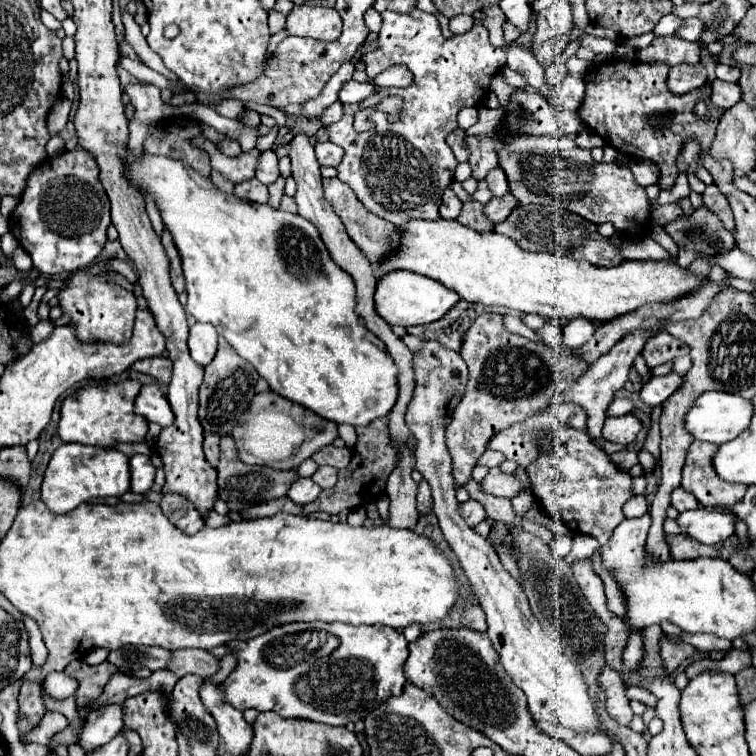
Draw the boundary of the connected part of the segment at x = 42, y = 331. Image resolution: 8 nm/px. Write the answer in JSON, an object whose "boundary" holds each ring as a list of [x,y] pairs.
{"boundary":[[[51,319],[39,321],[39,323],[31,329],[31,339],[33,339],[33,343],[39,343],[39,341],[47,339],[47,335],[51,335],[53,329],[55,329],[55,325],[51,323]]]}

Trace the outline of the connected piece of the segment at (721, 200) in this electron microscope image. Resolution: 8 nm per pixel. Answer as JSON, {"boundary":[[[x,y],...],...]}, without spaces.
{"boundary":[[[709,185],[703,193],[703,203],[707,209],[715,211],[721,217],[723,227],[727,227],[727,231],[731,231],[735,235],[735,219],[733,219],[733,211],[729,207],[729,201],[725,199],[723,193],[717,191],[715,185]]]}

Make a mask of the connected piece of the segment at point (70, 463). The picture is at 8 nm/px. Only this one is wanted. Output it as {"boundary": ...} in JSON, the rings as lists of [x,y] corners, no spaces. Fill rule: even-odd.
{"boundary":[[[63,443],[47,465],[41,485],[41,499],[53,513],[69,513],[93,497],[121,497],[129,489],[133,493],[145,493],[151,489],[153,479],[155,467],[147,455],[133,455],[129,473],[129,457],[117,449],[103,451],[99,447]]]}

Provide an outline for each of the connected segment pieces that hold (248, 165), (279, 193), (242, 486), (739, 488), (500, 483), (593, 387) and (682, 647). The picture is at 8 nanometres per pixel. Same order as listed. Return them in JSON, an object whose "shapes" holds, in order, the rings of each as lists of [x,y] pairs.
{"shapes":[[[[197,137],[193,143],[203,147],[207,153],[211,153],[211,167],[213,167],[213,171],[219,171],[231,183],[237,185],[237,183],[243,183],[243,181],[255,177],[253,171],[257,167],[257,159],[261,155],[257,149],[253,149],[249,153],[241,153],[239,157],[227,157],[211,141],[207,141],[203,137]]],[[[279,177],[275,183],[269,185],[269,205],[271,205],[273,209],[279,207],[279,201],[281,201],[281,197],[283,197],[283,187],[285,187],[285,179],[283,179],[283,177]]],[[[221,437],[219,443],[219,465],[217,465],[217,485],[219,485],[219,499],[223,499],[231,511],[241,511],[249,505],[259,505],[277,497],[285,497],[291,483],[297,479],[297,471],[277,471],[271,467],[259,467],[259,465],[245,465],[237,457],[237,449],[233,443],[233,437]]],[[[693,441],[687,453],[687,461],[683,467],[683,483],[681,487],[697,497],[697,501],[705,507],[713,505],[735,505],[743,499],[747,485],[743,483],[727,483],[715,475],[711,465],[711,457],[719,447],[713,443]]],[[[493,467],[489,471],[489,475],[483,479],[481,483],[483,491],[497,495],[497,497],[507,497],[513,499],[515,495],[519,495],[527,485],[521,483],[521,479],[517,475],[505,475],[499,467]]],[[[635,331],[627,337],[623,337],[607,355],[603,355],[597,363],[593,363],[589,367],[587,375],[583,375],[583,379],[579,379],[579,383],[575,383],[575,387],[569,387],[563,393],[565,401],[579,405],[587,413],[587,427],[589,427],[591,437],[601,437],[601,429],[603,429],[603,423],[607,417],[607,407],[613,401],[615,393],[625,385],[629,369],[633,367],[633,359],[641,353],[647,339],[649,339],[649,335],[645,331]]],[[[663,635],[659,641],[661,655],[663,655],[663,665],[667,673],[673,673],[681,661],[685,661],[689,655],[693,655],[697,649],[687,645],[687,643],[667,643],[667,637]]]]}

